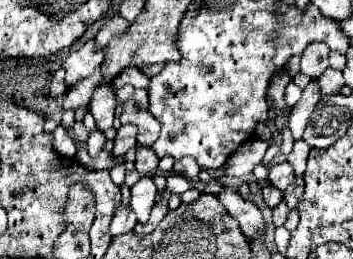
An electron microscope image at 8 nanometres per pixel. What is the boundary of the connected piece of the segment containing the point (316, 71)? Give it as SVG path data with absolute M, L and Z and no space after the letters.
M323 42L309 44L301 54L301 74L309 76L311 80L319 78L329 68L329 48Z

